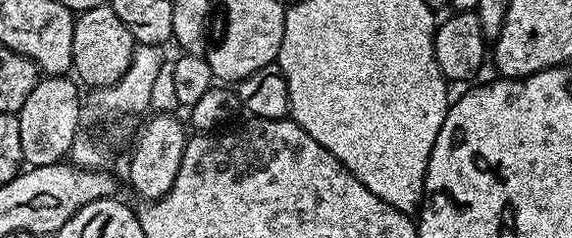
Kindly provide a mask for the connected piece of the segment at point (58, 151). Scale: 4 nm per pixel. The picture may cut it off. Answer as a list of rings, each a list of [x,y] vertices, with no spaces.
[[[50,76],[40,79],[35,89],[31,90],[17,113],[26,165],[53,165],[66,159],[80,131],[81,112],[83,116],[83,96],[80,96],[78,89],[78,83],[70,77]]]

